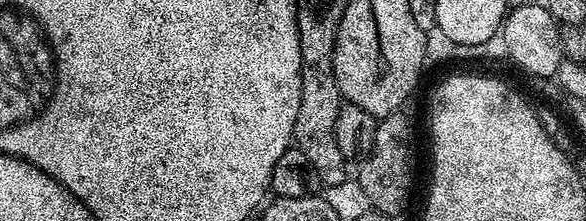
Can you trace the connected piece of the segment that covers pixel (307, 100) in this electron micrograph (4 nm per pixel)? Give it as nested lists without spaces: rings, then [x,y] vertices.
[[[306,66],[301,77],[301,86],[303,88],[301,108],[299,117],[295,117],[293,143],[303,153],[307,153],[307,161],[311,161],[318,180],[325,187],[339,185],[339,181],[347,177],[347,171],[345,171],[347,160],[343,157],[339,149],[339,141],[335,137],[335,125],[343,103],[338,98],[339,92],[333,82],[330,68]]]

